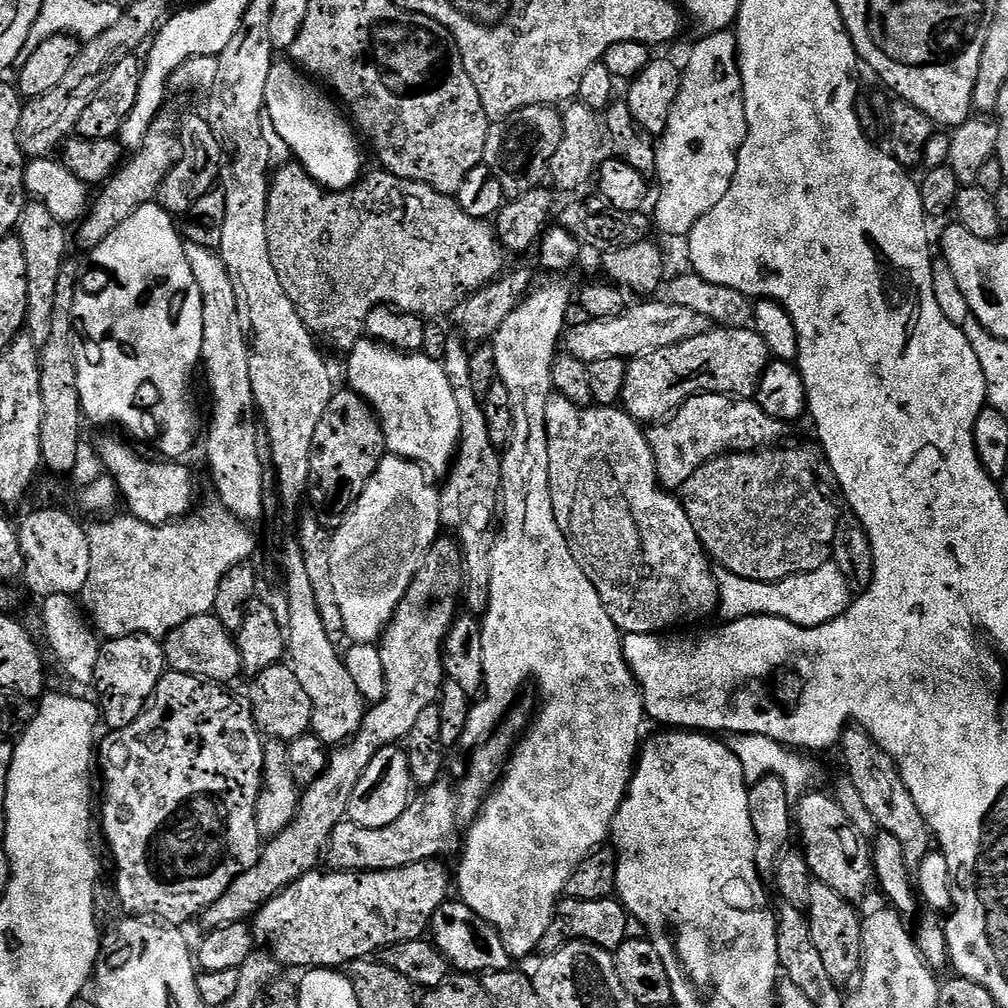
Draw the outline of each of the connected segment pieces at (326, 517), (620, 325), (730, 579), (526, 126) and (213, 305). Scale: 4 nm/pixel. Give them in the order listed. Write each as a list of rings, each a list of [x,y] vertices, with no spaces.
[[[333,391],[330,406],[326,406],[318,421],[318,430],[314,430],[310,454],[307,499],[310,504],[312,500],[315,515],[329,530],[336,529],[344,521],[386,455],[384,431],[380,429],[376,413],[358,393],[343,391]]]
[[[663,299],[651,302],[640,302],[625,307],[618,318],[602,318],[589,320],[586,326],[568,328],[562,344],[567,352],[585,364],[598,362],[598,358],[618,358],[627,361],[629,358],[644,356],[647,352],[662,350],[674,346],[678,342],[686,342],[686,338],[698,338],[698,334],[712,331],[714,325],[710,318],[698,314],[694,310],[686,310],[686,306],[669,304]]]
[[[831,562],[818,566],[818,570],[813,572],[787,576],[785,580],[776,580],[772,584],[721,571],[717,575],[716,585],[720,588],[718,612],[724,615],[725,621],[741,620],[747,616],[777,616],[791,624],[813,628],[841,616],[854,599],[853,593],[848,590],[846,578],[842,578],[842,570]]]
[[[546,104],[526,106],[489,127],[483,164],[498,182],[502,182],[505,197],[513,200],[545,183],[549,164],[558,151],[562,136],[563,115],[559,107]]]
[[[185,241],[184,253],[186,262],[190,264],[194,280],[198,284],[199,293],[203,296],[202,304],[202,354],[201,365],[206,370],[206,380],[212,398],[212,422],[206,436],[206,456],[210,468],[210,476],[218,495],[219,503],[223,504],[237,520],[245,524],[255,525],[255,520],[265,519],[262,508],[262,494],[266,487],[264,468],[258,454],[258,434],[260,426],[256,403],[253,398],[253,386],[250,383],[249,354],[251,352],[246,326],[238,314],[238,302],[231,285],[225,263],[217,251],[206,248],[198,243]]]

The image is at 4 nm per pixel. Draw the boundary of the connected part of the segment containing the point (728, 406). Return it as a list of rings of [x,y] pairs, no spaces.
[[[701,392],[698,396],[692,396],[685,400],[672,415],[663,422],[656,422],[647,429],[648,445],[656,459],[656,477],[660,479],[660,487],[669,490],[679,490],[707,460],[714,460],[717,456],[723,456],[733,450],[737,452],[754,452],[761,448],[770,448],[781,443],[784,436],[785,421],[778,418],[770,418],[762,406],[758,406],[752,398],[733,398],[731,396],[719,396],[713,392]]]

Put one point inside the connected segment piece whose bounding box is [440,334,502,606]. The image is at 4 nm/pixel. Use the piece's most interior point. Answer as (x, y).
(469, 500)

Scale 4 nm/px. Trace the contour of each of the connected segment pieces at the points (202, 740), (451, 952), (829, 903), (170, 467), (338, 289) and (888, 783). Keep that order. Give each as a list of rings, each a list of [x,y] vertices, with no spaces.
[[[165,671],[158,682],[152,703],[130,726],[109,731],[108,737],[98,744],[98,768],[104,771],[104,825],[102,831],[108,840],[108,848],[114,861],[114,887],[121,909],[136,918],[159,918],[172,926],[184,926],[187,920],[203,917],[204,911],[218,902],[230,890],[230,886],[246,870],[258,862],[262,838],[258,834],[256,807],[264,777],[264,740],[252,717],[252,701],[240,696],[232,697],[227,687],[201,680],[199,676]]]
[[[459,898],[449,899],[434,914],[430,925],[430,939],[438,950],[442,950],[451,967],[460,974],[483,974],[494,970],[506,970],[514,964],[512,955],[508,953],[502,942],[500,932],[494,926],[490,926],[490,922],[478,918],[478,914],[474,914],[474,910],[470,910],[470,906],[466,906]]]
[[[813,882],[810,886],[810,902],[806,906],[810,934],[830,978],[834,978],[834,982],[841,986],[851,985],[860,974],[862,916],[859,911],[856,913],[856,908],[853,901],[842,898],[842,894],[838,894],[838,890],[832,889],[831,886],[819,882]]]
[[[120,440],[102,441],[100,460],[104,463],[103,471],[116,484],[119,499],[134,518],[147,524],[170,524],[193,511],[192,472],[184,462],[143,460],[134,449],[127,448]]]
[[[289,162],[279,165],[275,169],[268,186],[266,242],[270,246],[270,262],[274,262],[274,270],[278,270],[278,282],[282,282],[282,290],[286,290],[290,302],[294,302],[294,310],[298,310],[298,314],[304,325],[308,327],[309,332],[315,334],[321,341],[323,341],[322,339],[329,340],[341,354],[351,352],[352,347],[365,335],[364,323],[370,310],[381,306],[391,306],[397,312],[409,312],[411,316],[444,318],[449,315],[447,312],[453,311],[452,313],[455,313],[473,292],[491,284],[506,268],[504,265],[504,259],[506,259],[504,247],[500,245],[500,240],[496,237],[495,227],[489,221],[470,218],[470,214],[466,214],[466,210],[462,210],[462,206],[455,198],[434,190],[422,182],[398,178],[383,170],[375,171],[372,173],[369,171],[352,187],[343,188],[341,192],[334,192],[318,184],[302,165]]]
[[[859,726],[845,728],[844,735],[840,737],[838,752],[844,755],[844,764],[848,767],[846,778],[854,782],[877,829],[894,834],[894,838],[898,838],[902,845],[902,854],[909,869],[918,869],[929,852],[933,851],[934,837],[928,829],[926,818],[922,818],[922,810],[914,806],[914,798],[910,798],[910,790],[906,790],[906,782],[902,782],[900,771],[896,769],[890,754],[886,754],[886,750],[882,750],[882,746],[878,746],[878,742],[874,742],[874,738],[870,738],[870,734]]]

